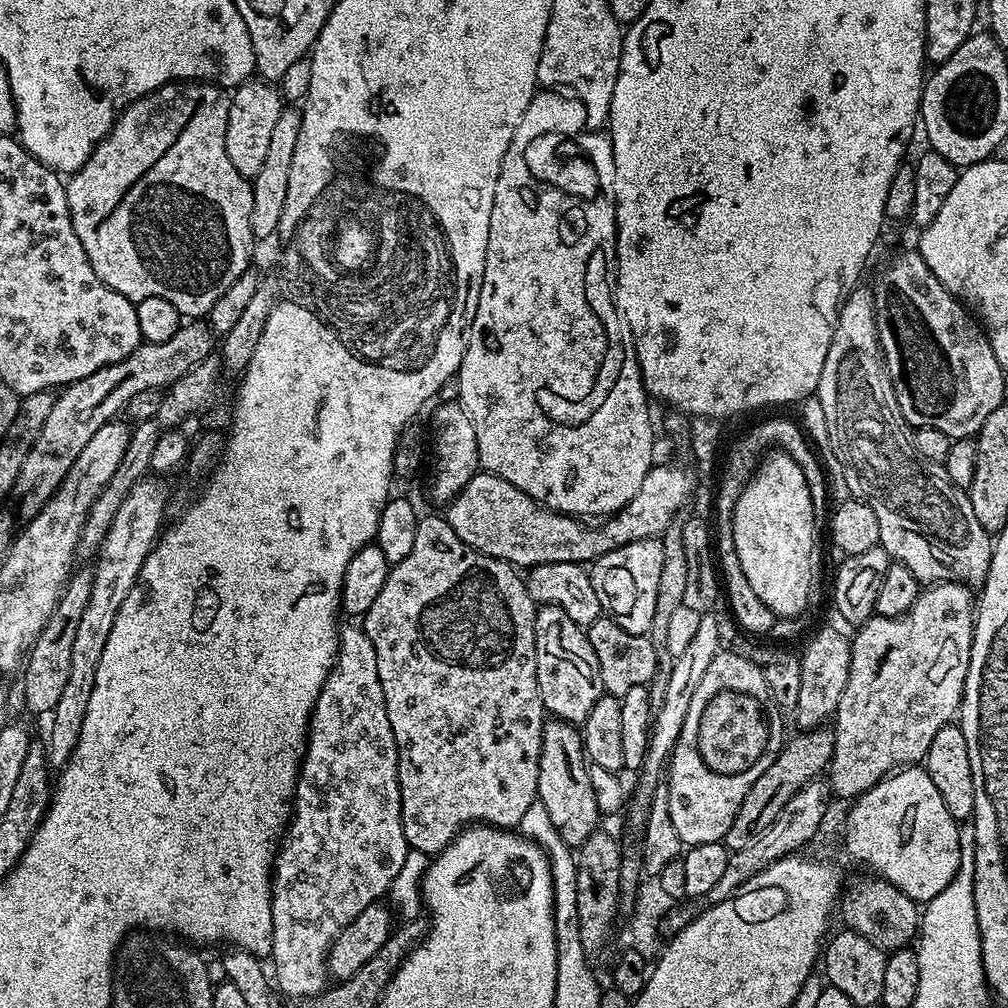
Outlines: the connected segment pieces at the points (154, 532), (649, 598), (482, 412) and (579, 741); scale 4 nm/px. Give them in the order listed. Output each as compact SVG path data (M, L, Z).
M141 478L132 487L130 494L126 494L94 560L93 589L78 630L75 631L74 647L71 648L70 678L62 689L62 698L58 698L58 706L50 713L52 725L48 728L46 747L49 765L56 770L63 768L64 763L72 757L78 734L82 730L82 718L86 718L86 705L90 702L90 693L94 691L94 674L98 674L98 661L102 658L102 650L106 650L106 638L110 638L110 629L114 626L114 618L118 618L122 601L126 599L126 594L130 594L166 520L169 489L164 489L164 484L160 481L163 479L148 479Z
M659 539L639 540L638 542L630 542L621 548L610 550L591 561L590 564L594 594L598 594L601 609L611 616L615 624L622 626L622 630L626 630L635 636L648 636L651 630L654 606L657 601L658 578L661 577L662 552L663 546Z
M540 90L526 106L526 114L522 114L522 122L518 122L518 130L514 130L514 138L504 155L504 161L498 174L498 186L494 186L494 210L490 210L490 234L486 242L486 262L482 274L482 290L478 294L478 310L474 314L472 324L468 328L468 341L466 342L466 354L460 363L458 377L461 384L459 403L470 414L474 422L474 434L478 438L478 454L480 455L480 467L485 472L492 472L501 476L506 482L518 486L530 498L534 498L544 507L561 512L563 516L575 516L577 518L607 518L615 516L618 510L638 494L638 486L642 486L642 478L654 467L652 460L652 416L648 413L650 397L644 388L644 379L640 373L640 363L636 357L636 345L633 344L631 335L626 331L626 325L621 313L616 307L614 295L614 265L616 263L616 199L614 198L614 154L612 153L612 141L603 131L588 129L588 115L582 101L571 94L561 94L556 90Z
M549 719L542 730L542 750L538 758L536 795L542 802L542 806L546 806L546 814L550 814L550 822L554 822L558 834L562 834L562 842L566 842L566 846L573 850L580 848L582 842L586 842L586 838L590 838L590 834L598 830L599 824L596 823L602 820L594 794L594 786L590 782L589 767L589 761L584 754L584 738L581 729L577 725L568 724L565 720Z

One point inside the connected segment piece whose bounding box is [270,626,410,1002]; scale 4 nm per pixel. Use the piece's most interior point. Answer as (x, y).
(344, 845)

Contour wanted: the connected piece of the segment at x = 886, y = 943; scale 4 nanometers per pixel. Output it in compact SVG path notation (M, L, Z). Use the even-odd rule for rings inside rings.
M875 874L860 876L852 885L847 885L842 899L838 904L838 912L844 915L844 920L851 931L862 934L874 946L883 948L885 953L896 951L897 948L907 948L917 939L920 926L921 909L917 901L912 900L898 886L888 880L882 880Z

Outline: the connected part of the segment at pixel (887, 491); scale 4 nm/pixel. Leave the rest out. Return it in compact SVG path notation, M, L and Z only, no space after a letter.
M857 286L853 288L851 294L844 299L843 306L840 307L838 322L834 330L834 338L830 342L830 350L826 354L826 362L822 366L820 385L818 385L815 390L815 395L818 396L822 402L823 413L826 414L826 427L829 430L829 444L833 448L833 453L838 456L838 460L842 462L842 469L845 471L846 486L849 487L849 497L853 500L866 502L870 506L870 510L874 510L874 514L878 518L878 534L880 535L879 547L884 548L886 554L895 561L895 563L906 566L906 570L910 570L910 574L914 574L914 578L918 578L921 585L931 586L934 584L943 584L945 582L959 582L979 590L984 587L986 574L990 570L992 546L994 543L993 537L982 526L982 522L978 522L978 518L974 514L974 506L970 506L970 498L968 497L967 491L962 488L954 487L942 464L926 462L926 458L922 458L918 454L918 450L912 441L913 429L906 422L906 418L898 406L896 391L892 385L888 367L884 364L884 352L880 349L878 326L876 325L876 298L871 287L864 287L865 286Z

